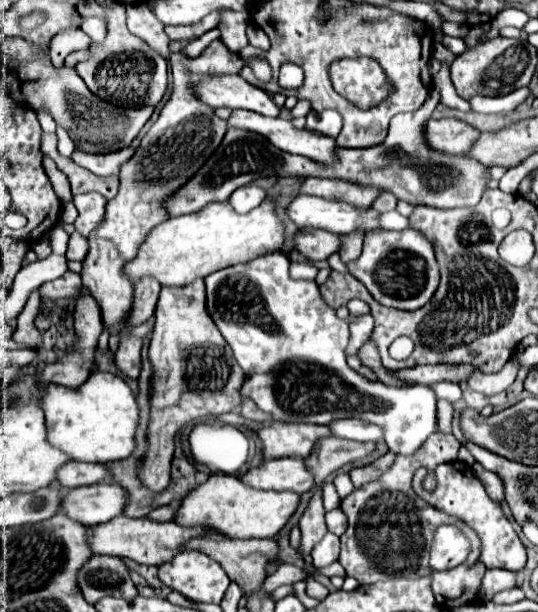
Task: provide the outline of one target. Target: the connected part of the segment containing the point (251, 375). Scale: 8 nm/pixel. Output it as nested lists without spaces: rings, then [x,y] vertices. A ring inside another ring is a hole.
[[[281,251],[261,255],[249,263],[239,263],[215,271],[205,277],[207,285],[207,309],[219,327],[225,341],[231,345],[237,363],[245,373],[241,385],[241,397],[253,399],[259,409],[273,415],[277,421],[291,423],[319,423],[327,425],[333,419],[357,417],[385,429],[385,441],[393,453],[411,455],[417,447],[437,431],[437,401],[435,393],[425,385],[393,387],[381,381],[371,381],[353,371],[345,359],[345,347],[349,341],[347,321],[337,319],[319,295],[315,281],[295,281],[289,277],[289,259]]]

